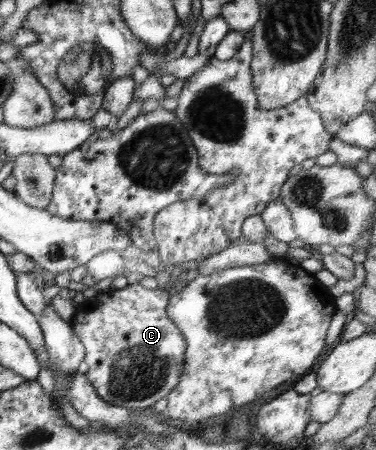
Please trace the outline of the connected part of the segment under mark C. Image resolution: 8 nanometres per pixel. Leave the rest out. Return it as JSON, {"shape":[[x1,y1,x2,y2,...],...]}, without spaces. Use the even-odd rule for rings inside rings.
{"shape":[[135,282,134,284,128,284,121,289,109,289,105,286,101,286,98,294,92,298,85,299,79,305,76,306,74,316,70,322,73,326,74,332,77,337,83,342,85,348,84,361,88,365,88,372,85,373,89,383,95,388,97,395,102,397,107,403,116,405,119,407,125,407,129,410,152,410,153,405,159,401,162,397,165,397,172,389,177,387,183,368,185,365,185,352,186,341,181,333,181,330,173,323,172,319,169,319,166,309,170,293,167,289,147,289,143,285]]}

